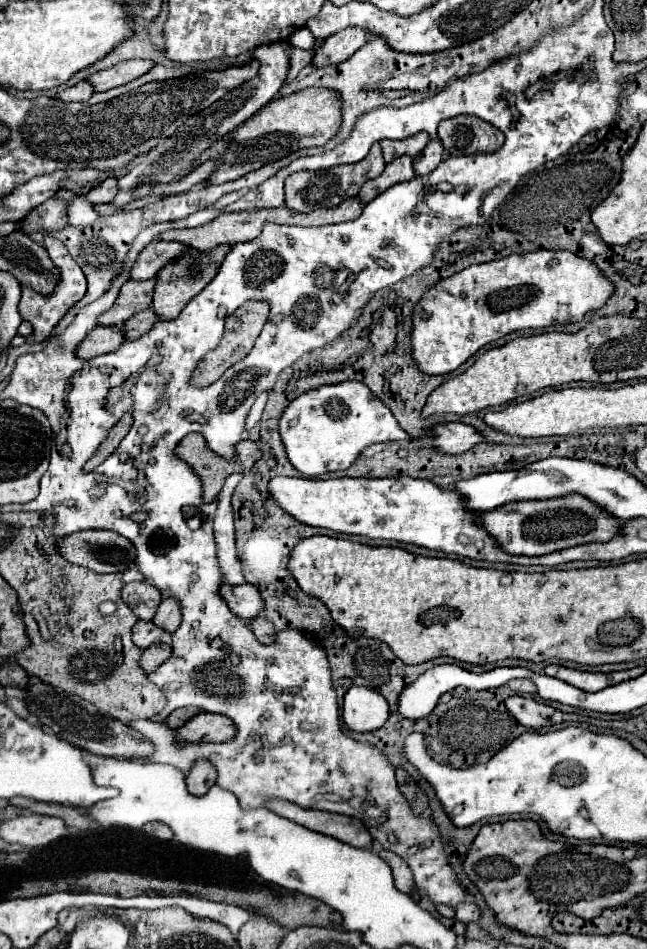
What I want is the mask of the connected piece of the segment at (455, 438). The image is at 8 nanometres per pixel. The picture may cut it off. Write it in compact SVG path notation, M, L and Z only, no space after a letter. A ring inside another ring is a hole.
M450 422L450 424L440 424L440 426L434 428L434 446L442 452L462 454L462 452L470 450L474 444L484 440L468 424L462 424L462 422ZM450 424L454 424L458 428L458 434L450 434Z

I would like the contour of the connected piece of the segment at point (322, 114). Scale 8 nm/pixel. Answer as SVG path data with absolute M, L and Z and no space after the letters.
M304 88L286 98L276 98L266 104L254 118L250 118L230 134L230 148L220 158L222 164L208 178L208 184L230 182L292 152L324 146L338 134L342 126L342 98L338 94L340 92L328 88Z

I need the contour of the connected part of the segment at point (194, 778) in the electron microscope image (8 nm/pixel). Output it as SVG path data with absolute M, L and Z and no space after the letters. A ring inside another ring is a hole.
M200 758L194 762L190 772L186 774L186 786L192 794L206 794L206 790L216 782L216 768L210 760Z

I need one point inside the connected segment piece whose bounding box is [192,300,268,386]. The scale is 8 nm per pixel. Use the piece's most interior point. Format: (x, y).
(242, 328)

